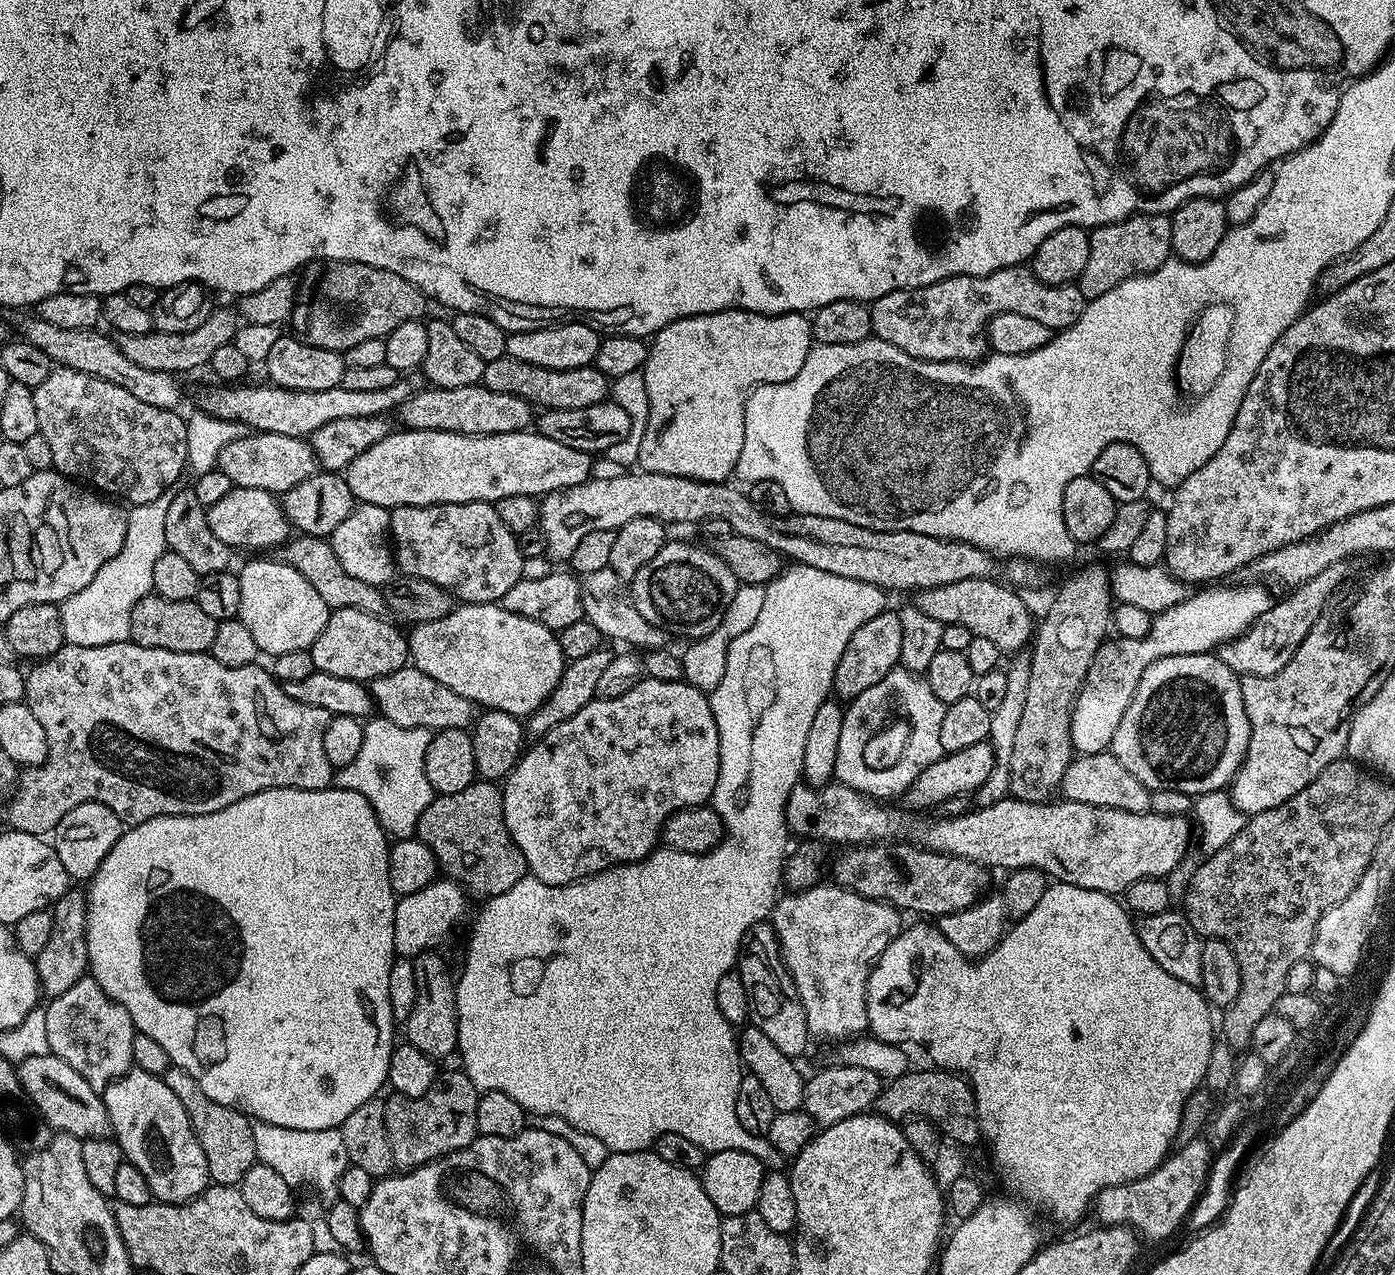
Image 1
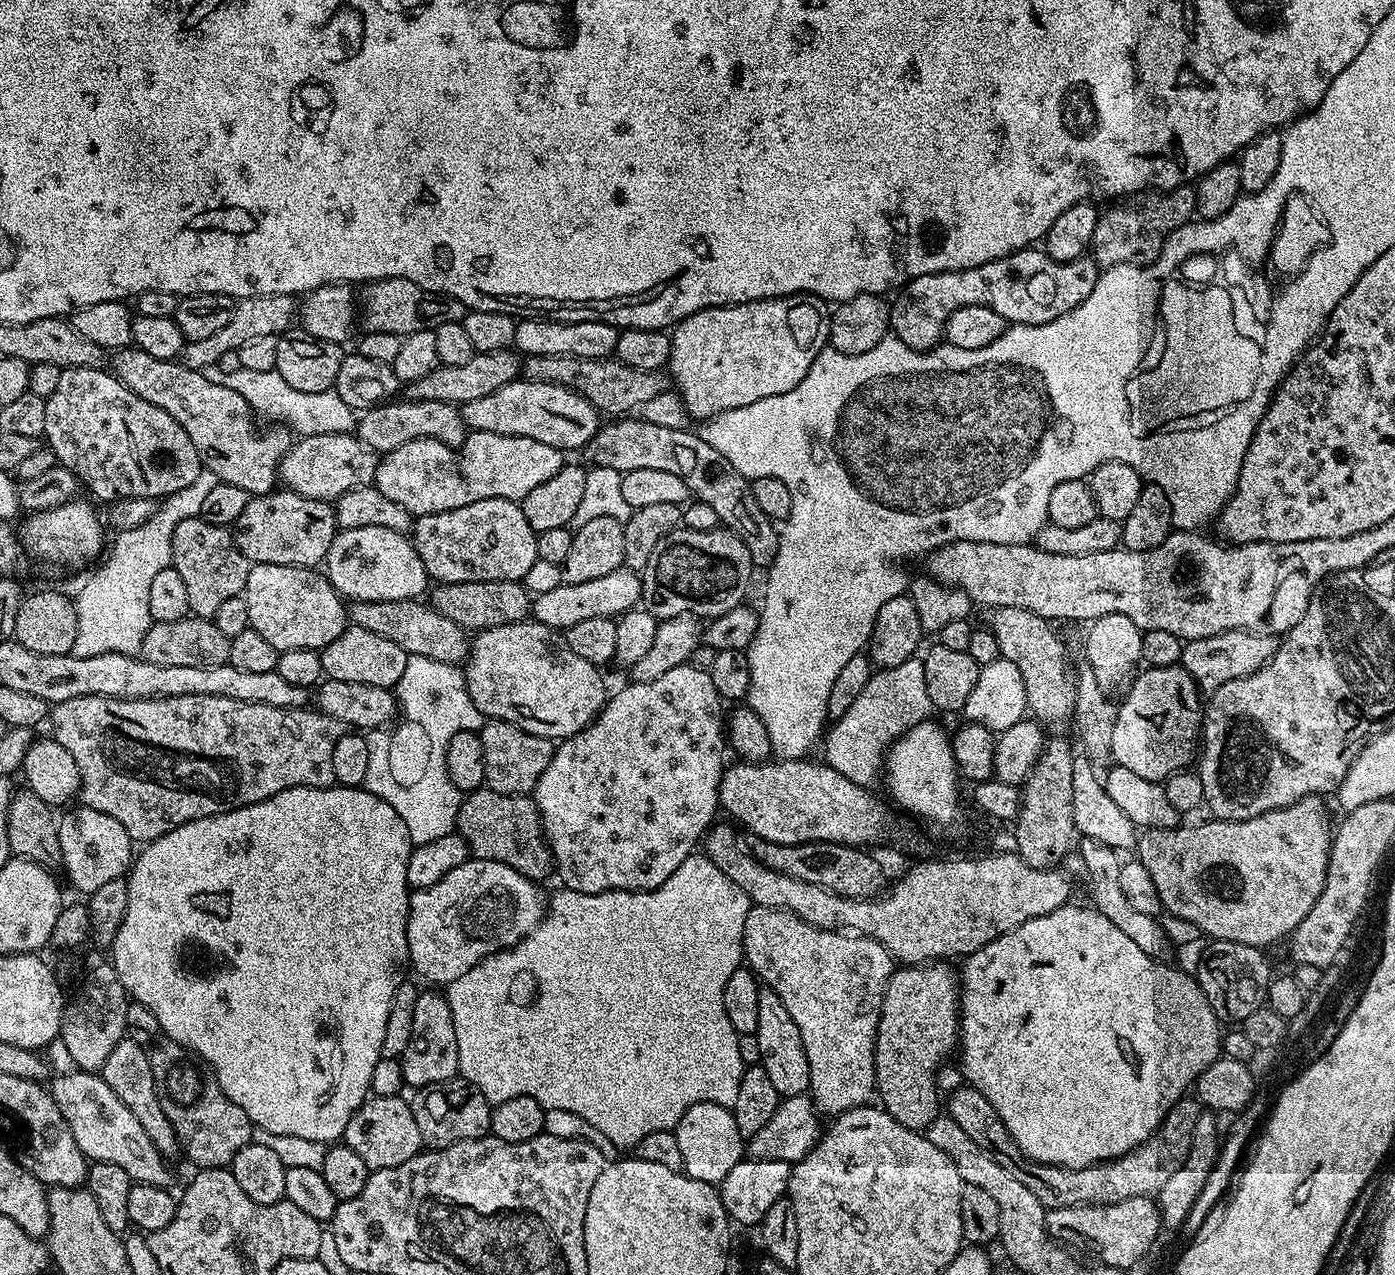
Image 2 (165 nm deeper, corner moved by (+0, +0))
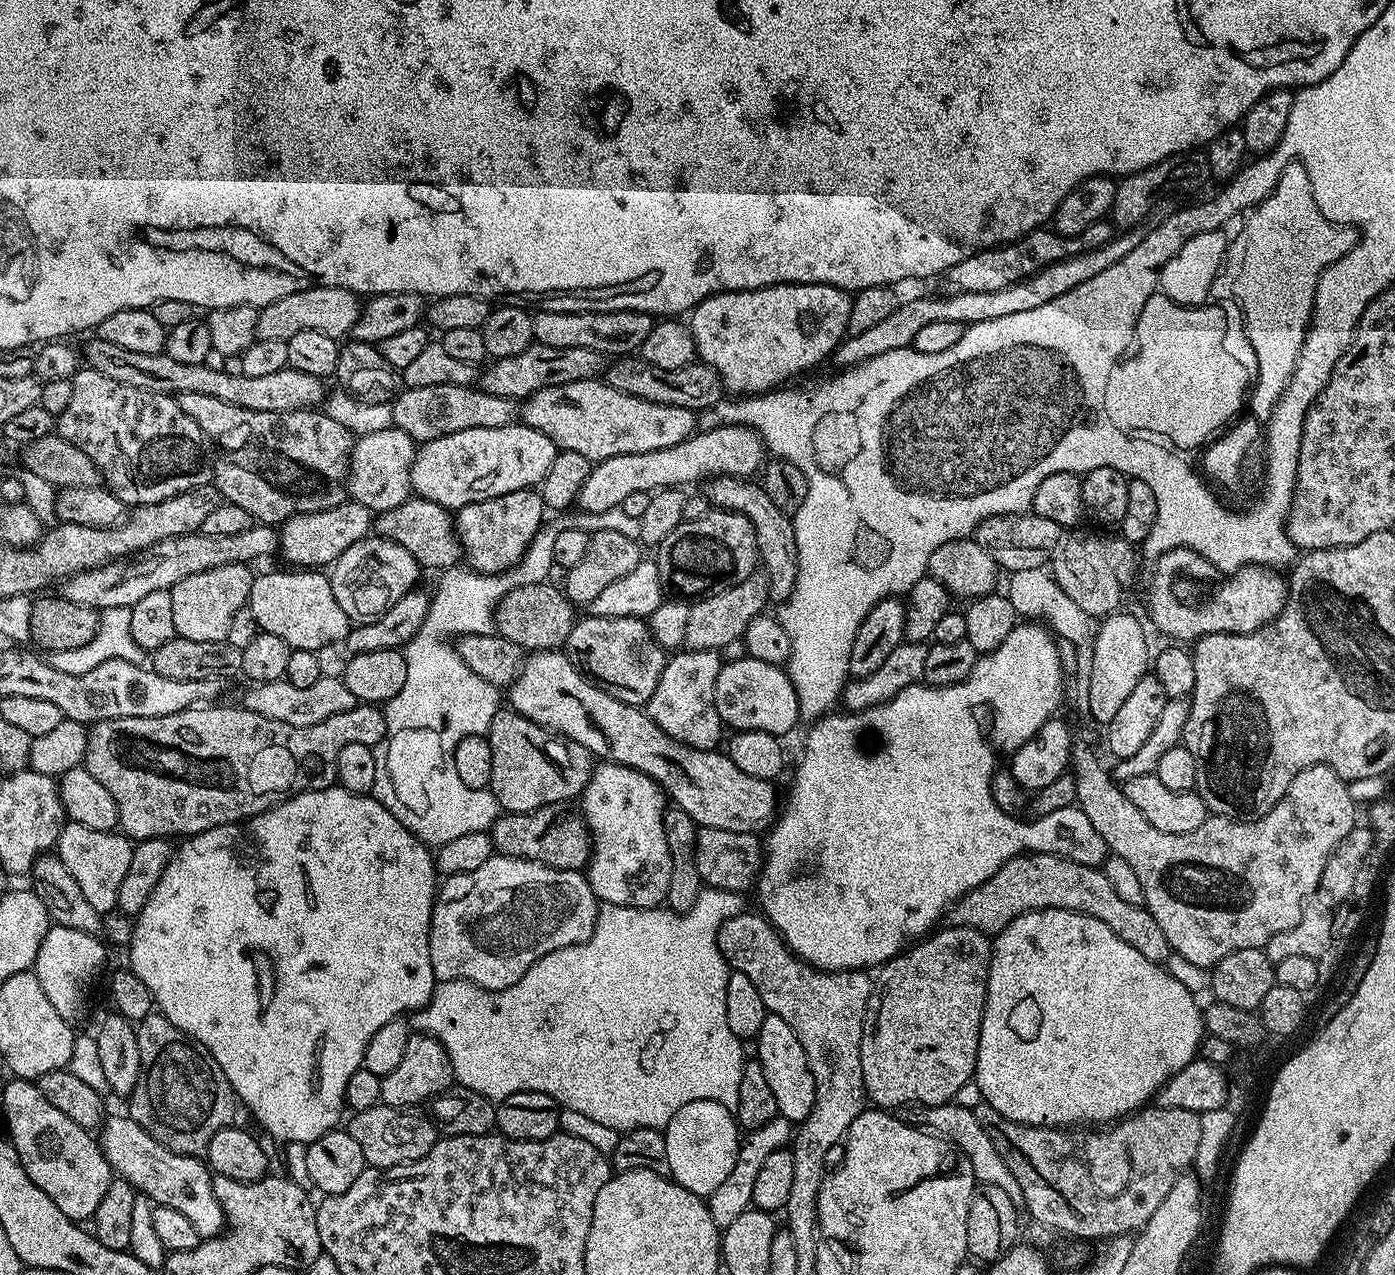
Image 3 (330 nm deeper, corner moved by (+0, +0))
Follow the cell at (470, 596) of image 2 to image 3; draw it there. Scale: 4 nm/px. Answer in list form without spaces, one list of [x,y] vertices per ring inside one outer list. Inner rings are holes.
[[[547,582],[527,584],[510,590],[500,599],[496,607],[494,628],[499,635],[510,638],[519,648],[550,652],[560,650],[567,645],[568,635],[574,623],[574,606],[568,601],[561,589]]]

